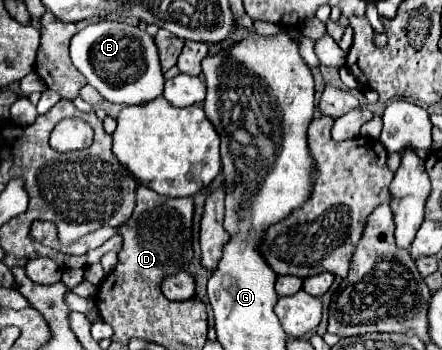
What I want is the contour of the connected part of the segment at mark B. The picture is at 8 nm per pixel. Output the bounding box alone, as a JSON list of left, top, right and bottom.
[71,20,165,106]

